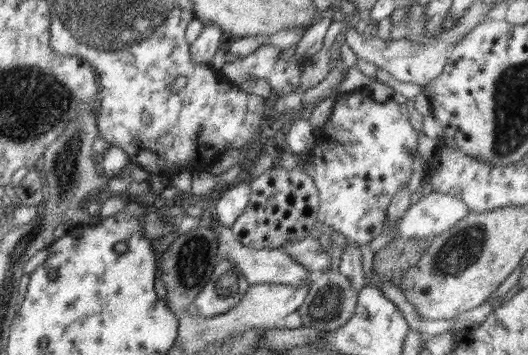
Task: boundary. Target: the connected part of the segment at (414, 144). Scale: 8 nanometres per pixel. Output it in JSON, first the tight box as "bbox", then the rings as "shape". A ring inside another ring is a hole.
{"bbox":[274,90,419,245],"shape":[[[358,90],[338,94],[335,98],[332,114],[326,124],[313,129],[316,141],[306,154],[296,155],[277,148],[274,153],[276,166],[286,170],[298,170],[310,176],[318,190],[319,204],[316,223],[312,227],[312,236],[319,238],[332,231],[340,232],[348,241],[366,245],[383,232],[386,212],[392,197],[400,190],[408,188],[412,176],[412,164],[419,155],[418,132],[409,121],[409,108],[398,104],[394,99],[376,102],[372,97],[362,96]]]}

